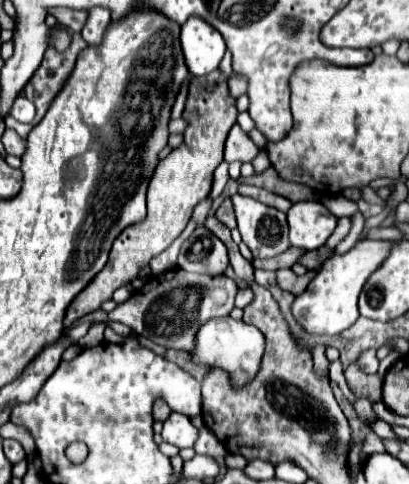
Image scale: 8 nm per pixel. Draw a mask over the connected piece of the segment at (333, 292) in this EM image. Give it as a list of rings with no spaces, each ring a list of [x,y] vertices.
[[[361,239],[347,253],[329,257],[319,269],[317,277],[309,283],[305,293],[301,293],[293,303],[295,319],[315,335],[339,335],[359,319],[357,299],[367,281],[367,277],[377,271],[377,265],[389,257],[393,241],[373,241]]]

